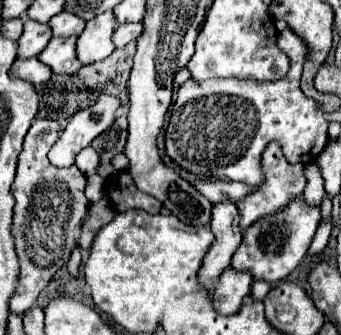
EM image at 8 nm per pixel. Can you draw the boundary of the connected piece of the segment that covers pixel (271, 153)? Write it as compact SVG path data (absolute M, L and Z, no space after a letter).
M269 144L269 148L265 150L263 168L265 168L265 182L261 184L261 188L257 188L257 192L253 192L253 196L247 196L245 200L241 200L241 204L237 204L237 210L239 210L239 216L241 216L239 226L243 230L249 228L259 218L265 218L269 214L283 210L293 198L303 196L303 190L305 190L305 184L307 184L305 174L303 174L305 166L303 164L289 164L277 144Z

